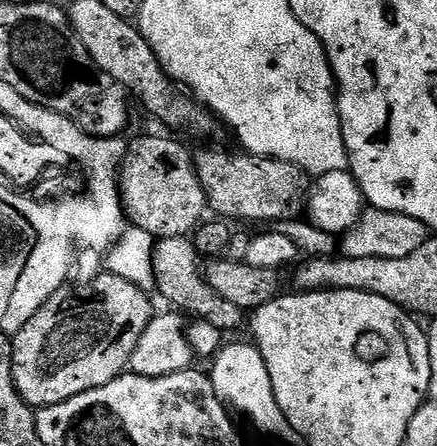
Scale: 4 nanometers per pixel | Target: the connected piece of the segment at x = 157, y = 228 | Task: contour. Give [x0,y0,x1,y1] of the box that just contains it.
[119,137,207,239]

